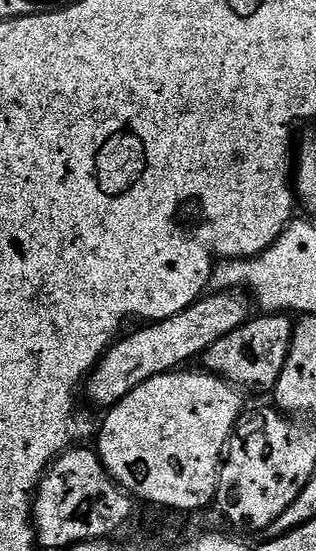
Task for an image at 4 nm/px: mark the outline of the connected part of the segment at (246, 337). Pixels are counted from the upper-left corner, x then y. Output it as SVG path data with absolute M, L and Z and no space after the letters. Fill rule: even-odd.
M281 313L252 316L251 320L246 321L241 327L237 327L237 331L229 331L229 335L225 335L225 339L217 339L217 343L213 343L213 347L209 347L203 352L202 368L244 390L274 390L277 379L281 379L281 371L285 367L285 359L289 355L292 328L292 318Z

